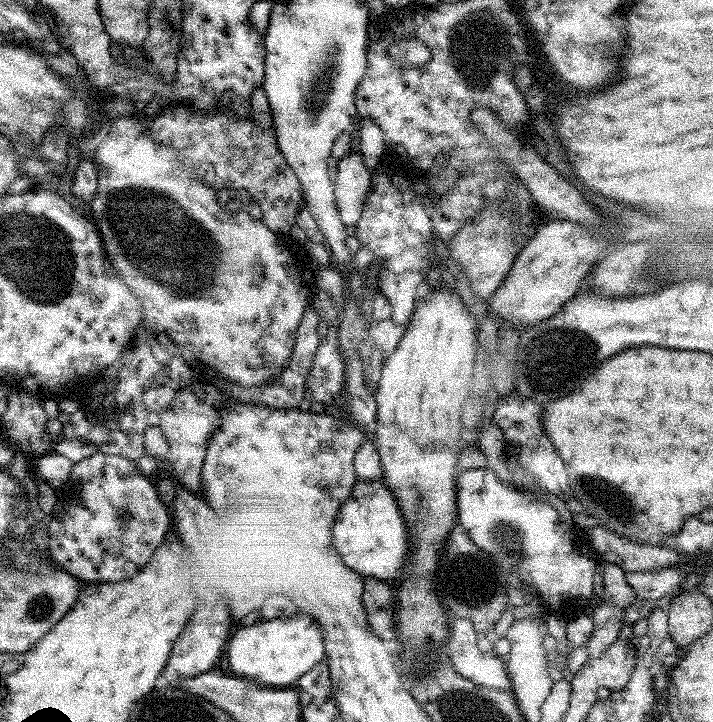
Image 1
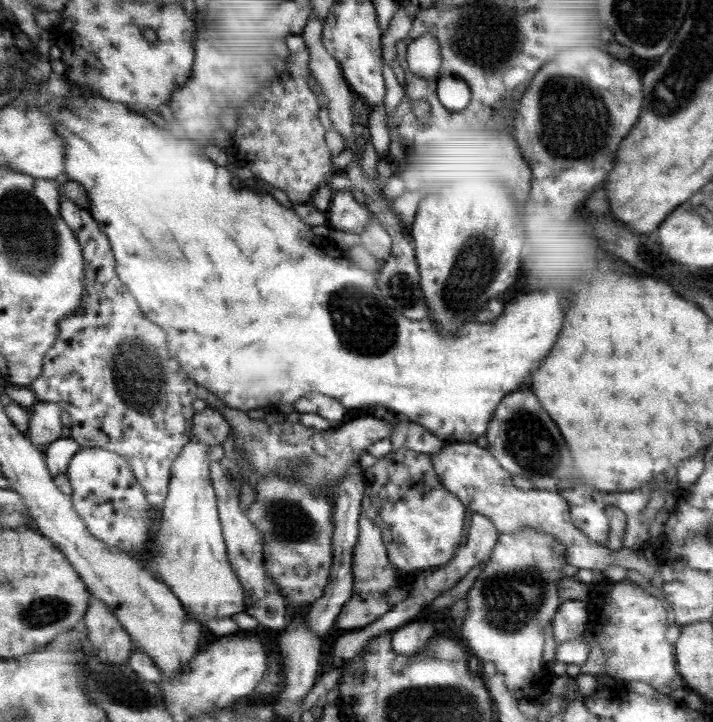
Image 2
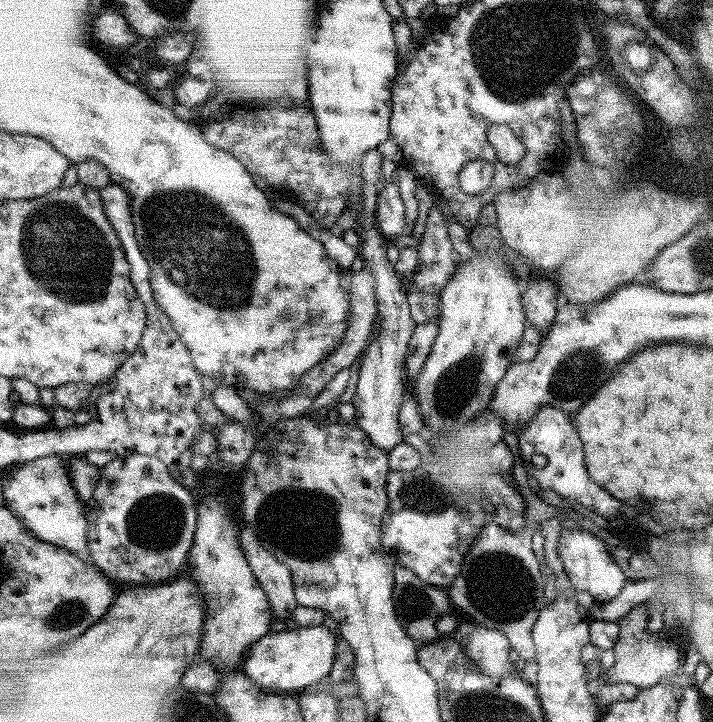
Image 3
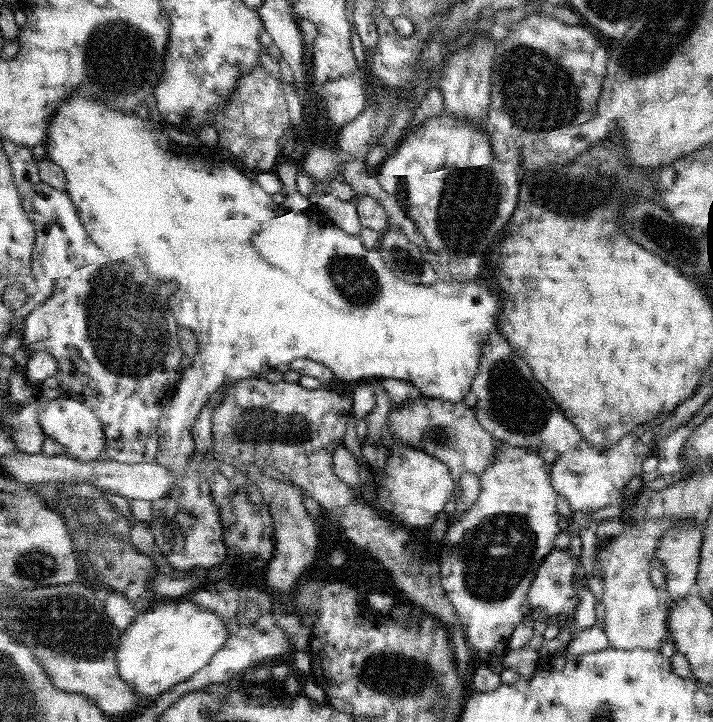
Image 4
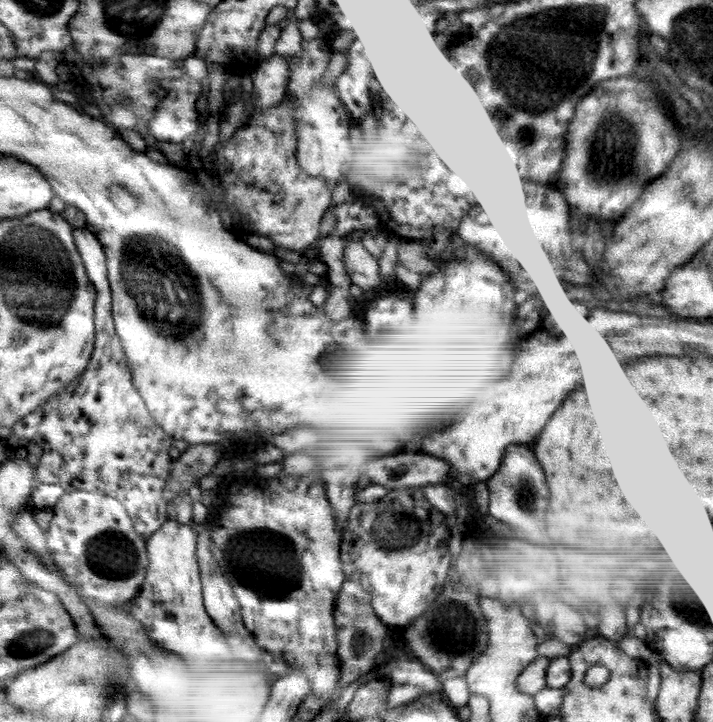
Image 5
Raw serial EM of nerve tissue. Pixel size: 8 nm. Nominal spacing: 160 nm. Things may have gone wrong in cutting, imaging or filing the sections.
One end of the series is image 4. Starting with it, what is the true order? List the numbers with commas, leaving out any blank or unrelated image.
4, 2, 5, 3, 1

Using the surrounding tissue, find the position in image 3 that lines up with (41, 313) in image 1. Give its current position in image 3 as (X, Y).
(75, 316)

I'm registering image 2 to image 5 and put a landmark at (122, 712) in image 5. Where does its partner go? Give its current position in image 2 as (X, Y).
(133, 678)

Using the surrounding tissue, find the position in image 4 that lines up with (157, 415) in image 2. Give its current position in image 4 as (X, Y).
(142, 375)

